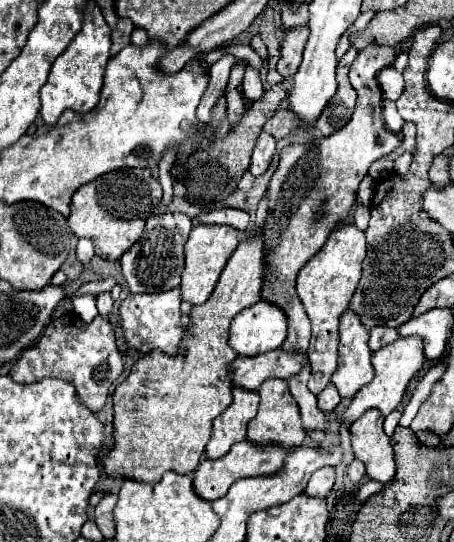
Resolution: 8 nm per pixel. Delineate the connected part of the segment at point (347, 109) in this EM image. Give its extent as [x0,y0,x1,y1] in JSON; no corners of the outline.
[316,68,356,136]

